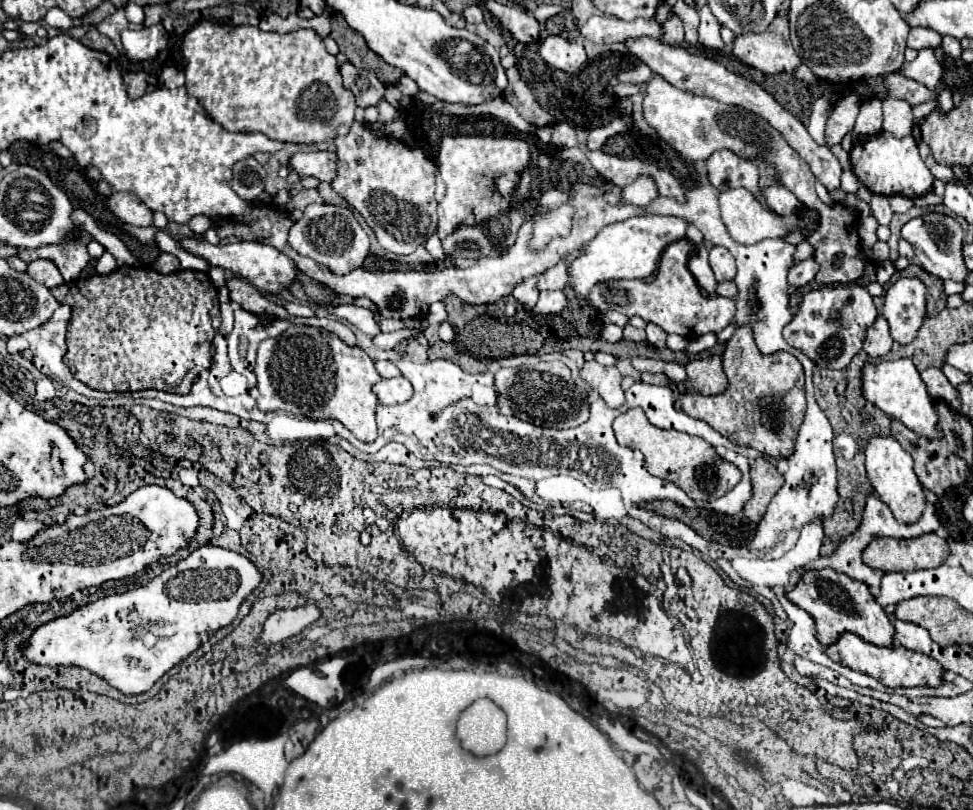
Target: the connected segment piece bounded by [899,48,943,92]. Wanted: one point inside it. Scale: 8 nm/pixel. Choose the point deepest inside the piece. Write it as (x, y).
(925, 69)

